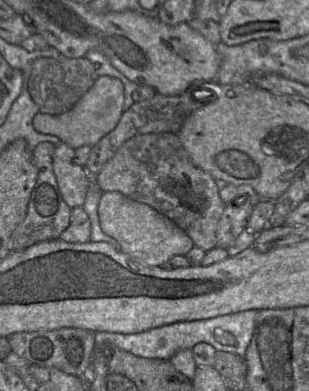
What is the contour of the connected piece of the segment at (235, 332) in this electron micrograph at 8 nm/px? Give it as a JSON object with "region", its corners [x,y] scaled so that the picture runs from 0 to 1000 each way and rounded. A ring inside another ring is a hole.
{"region":[[[822,790],[793,793],[676,816],[570,824],[430,854],[320,847],[307,849],[307,882],[356,877],[450,913],[547,921],[573,898],[621,895],[634,880],[657,875],[686,882],[702,898],[793,913],[832,801]]]}

